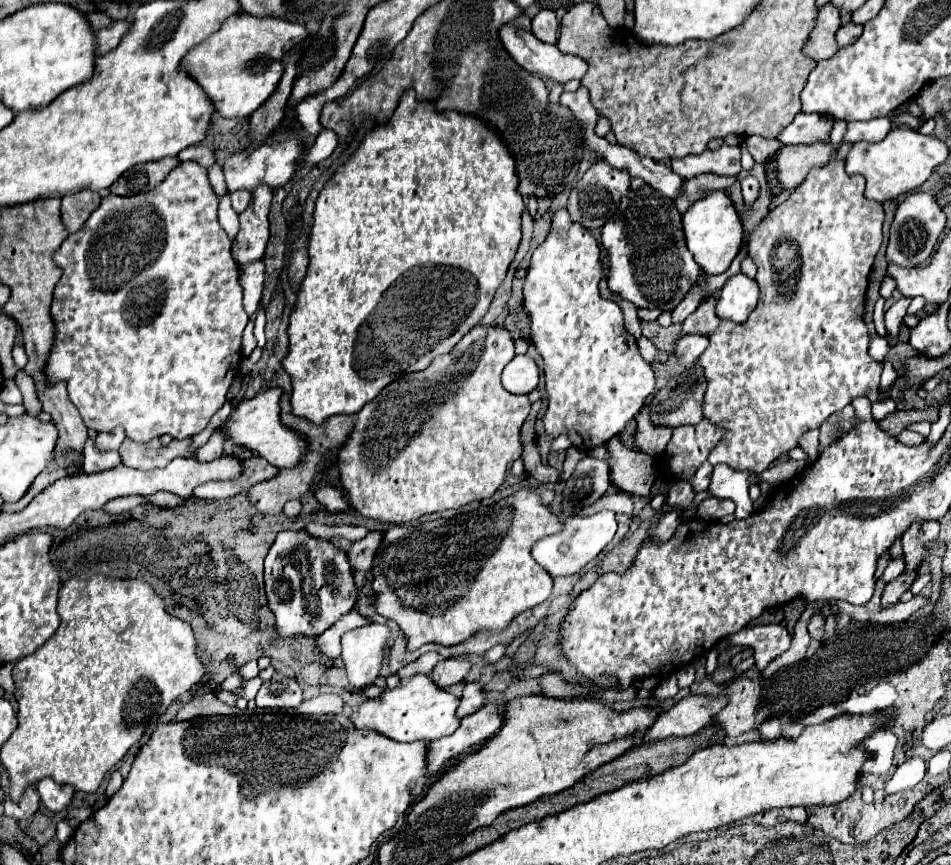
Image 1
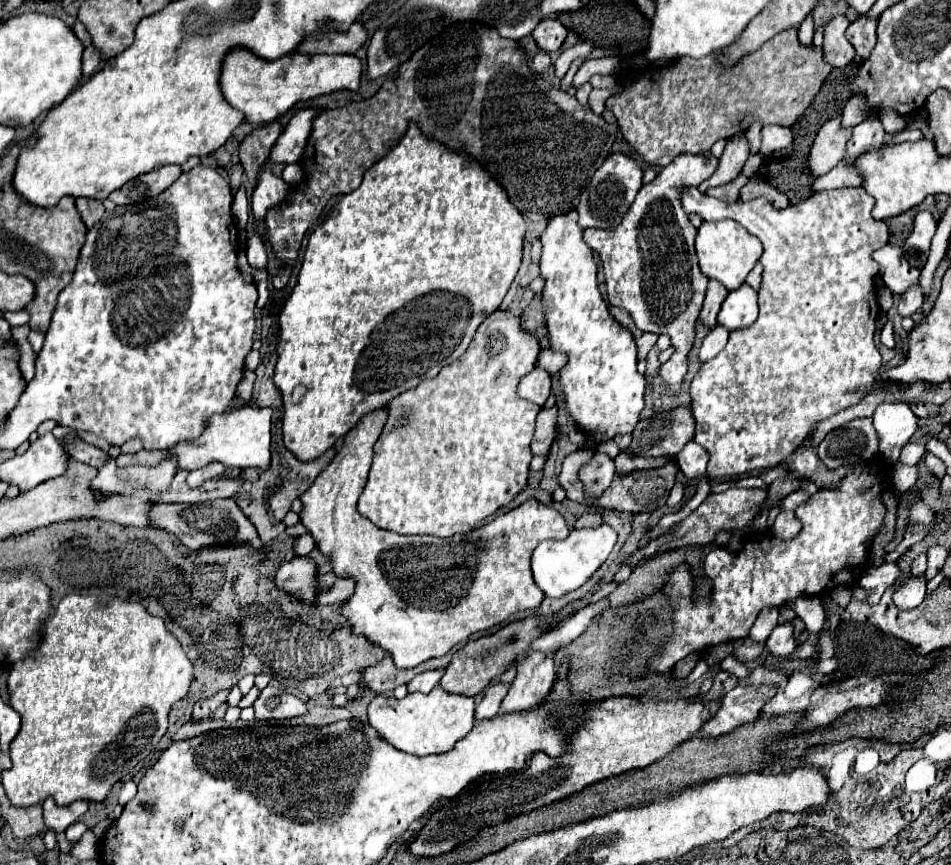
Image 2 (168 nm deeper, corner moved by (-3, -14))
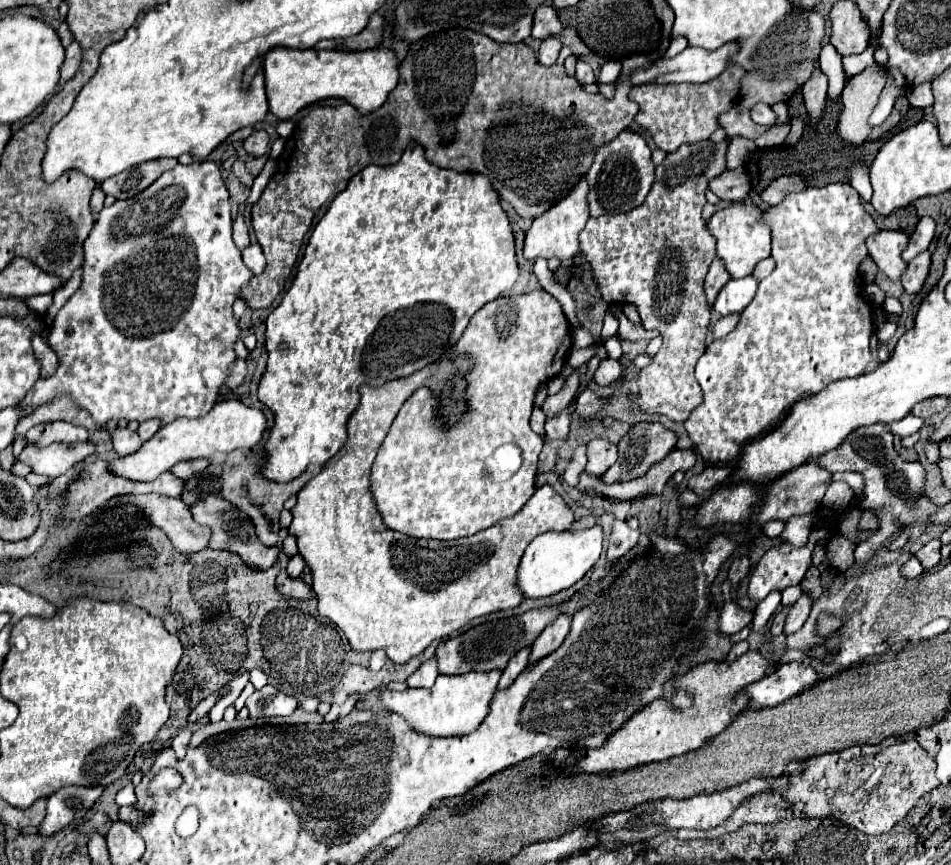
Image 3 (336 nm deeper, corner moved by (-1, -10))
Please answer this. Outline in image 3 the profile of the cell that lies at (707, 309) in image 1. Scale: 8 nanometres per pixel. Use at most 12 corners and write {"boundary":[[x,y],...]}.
{"boundary":[[713,258],[705,278],[707,300],[713,302],[731,278],[723,260]]}

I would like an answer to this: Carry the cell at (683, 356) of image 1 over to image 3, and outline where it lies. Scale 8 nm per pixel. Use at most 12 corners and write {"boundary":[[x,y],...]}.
{"boundary":[[729,314],[713,326],[715,338],[727,336],[741,314]]}

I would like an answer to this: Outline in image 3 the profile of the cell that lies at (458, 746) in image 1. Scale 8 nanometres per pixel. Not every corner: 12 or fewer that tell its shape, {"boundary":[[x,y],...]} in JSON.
{"boundary":[[559,614],[533,642],[531,660],[557,650],[569,634],[571,616]]}

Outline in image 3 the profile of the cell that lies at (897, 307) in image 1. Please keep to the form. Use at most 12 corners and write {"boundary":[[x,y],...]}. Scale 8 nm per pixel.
{"boundary":[[925,250],[911,262],[901,276],[905,292],[921,290],[931,252]]}

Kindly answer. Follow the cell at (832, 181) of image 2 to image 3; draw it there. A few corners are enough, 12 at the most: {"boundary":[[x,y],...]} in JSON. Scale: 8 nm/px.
{"boundary":[[863,164],[849,168],[849,182],[871,202],[873,190]]}

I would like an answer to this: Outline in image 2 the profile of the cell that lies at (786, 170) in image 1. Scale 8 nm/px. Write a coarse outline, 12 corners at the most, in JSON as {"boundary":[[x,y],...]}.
{"boundary":[[821,126],[807,156],[813,178],[841,162],[851,128]]}

